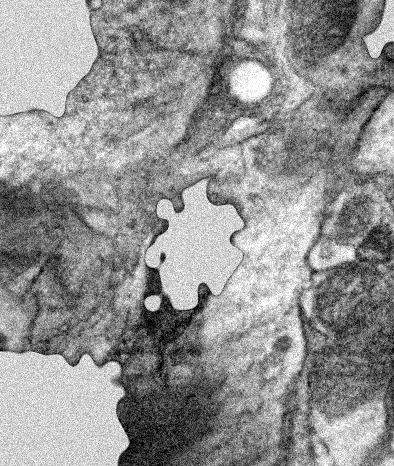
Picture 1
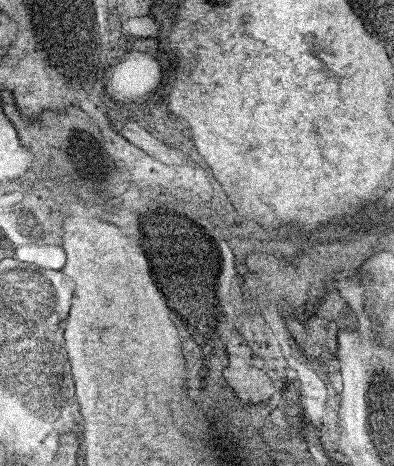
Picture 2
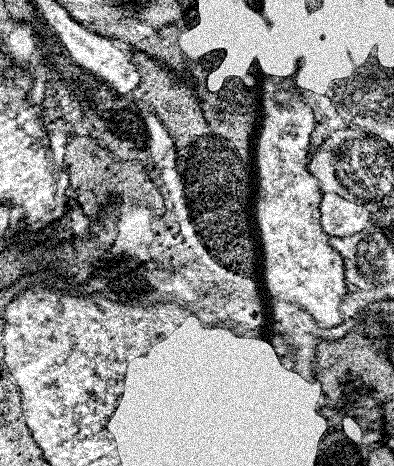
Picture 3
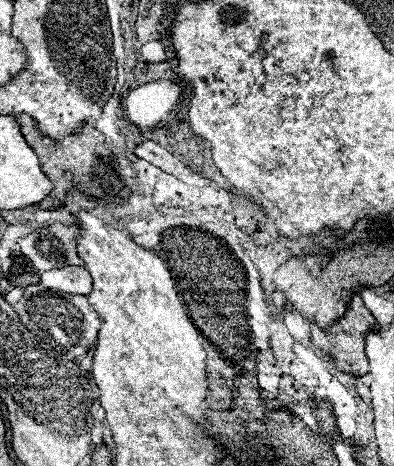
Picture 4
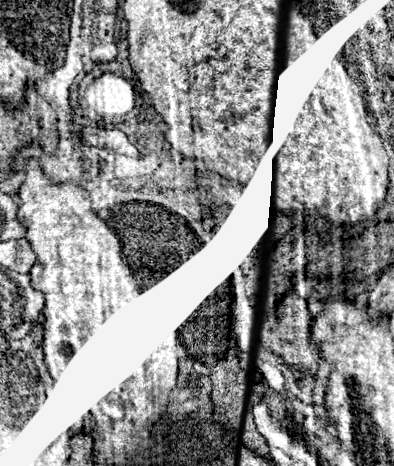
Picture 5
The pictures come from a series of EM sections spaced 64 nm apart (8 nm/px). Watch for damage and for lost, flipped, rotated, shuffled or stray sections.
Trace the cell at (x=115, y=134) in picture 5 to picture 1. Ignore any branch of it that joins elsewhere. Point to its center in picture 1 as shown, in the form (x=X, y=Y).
(x=244, y=126)

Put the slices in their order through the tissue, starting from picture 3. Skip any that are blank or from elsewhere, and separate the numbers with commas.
3, 5, 1, 4, 2

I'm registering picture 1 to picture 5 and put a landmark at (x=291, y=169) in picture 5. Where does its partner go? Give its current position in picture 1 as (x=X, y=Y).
(x=64, y=130)

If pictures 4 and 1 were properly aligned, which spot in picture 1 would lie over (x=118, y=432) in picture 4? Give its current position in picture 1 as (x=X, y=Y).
(x=280, y=408)

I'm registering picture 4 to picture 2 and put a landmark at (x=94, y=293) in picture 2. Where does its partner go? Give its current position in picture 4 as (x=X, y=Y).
(x=121, y=317)

